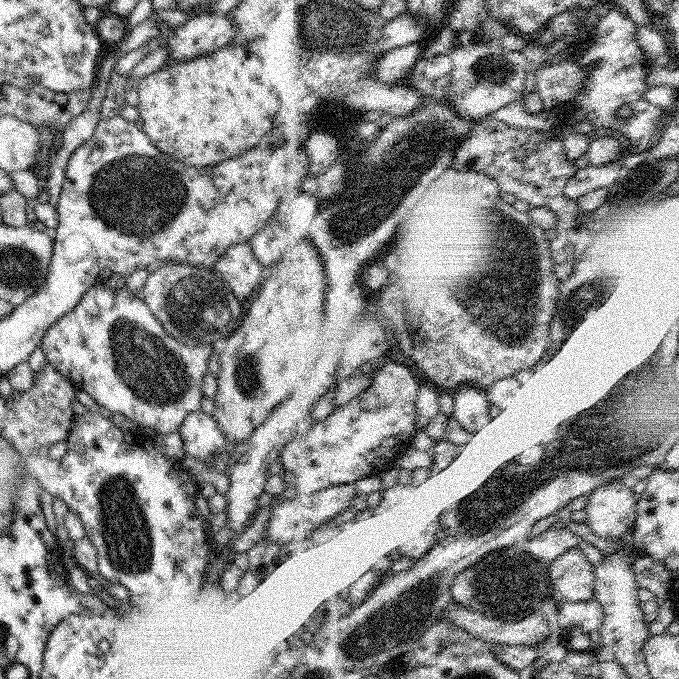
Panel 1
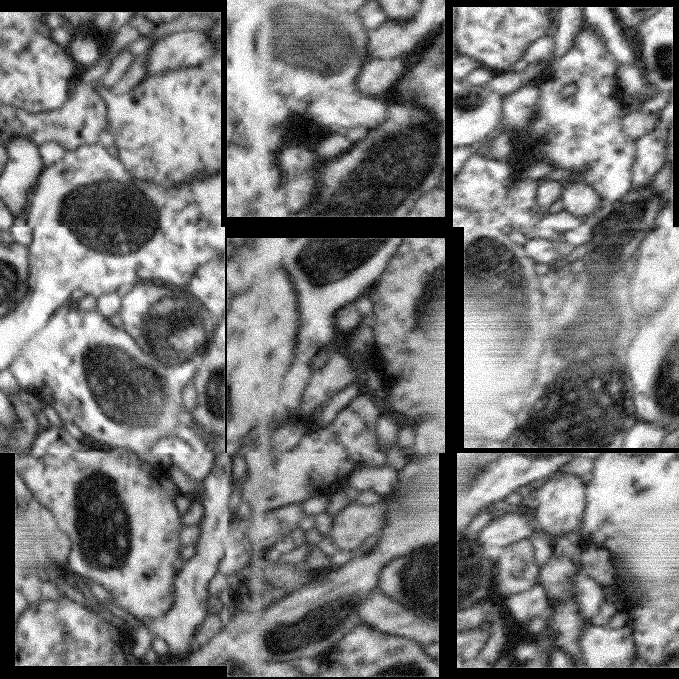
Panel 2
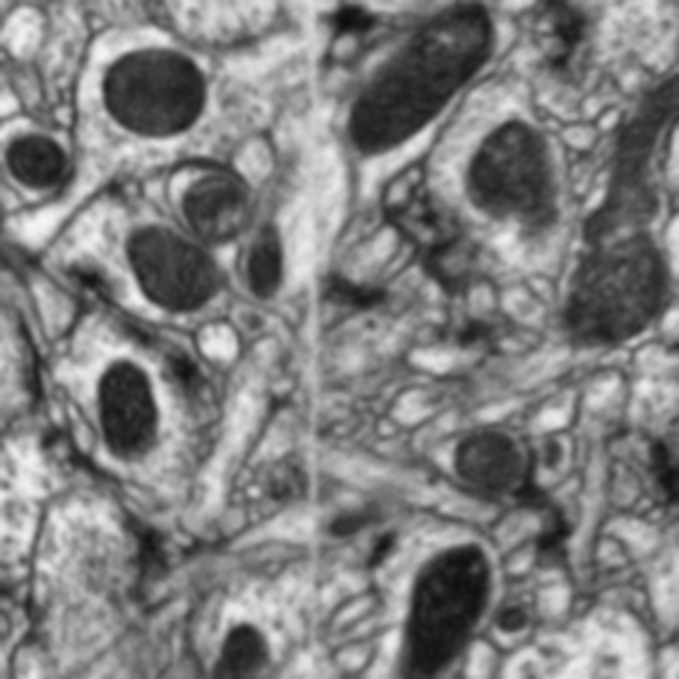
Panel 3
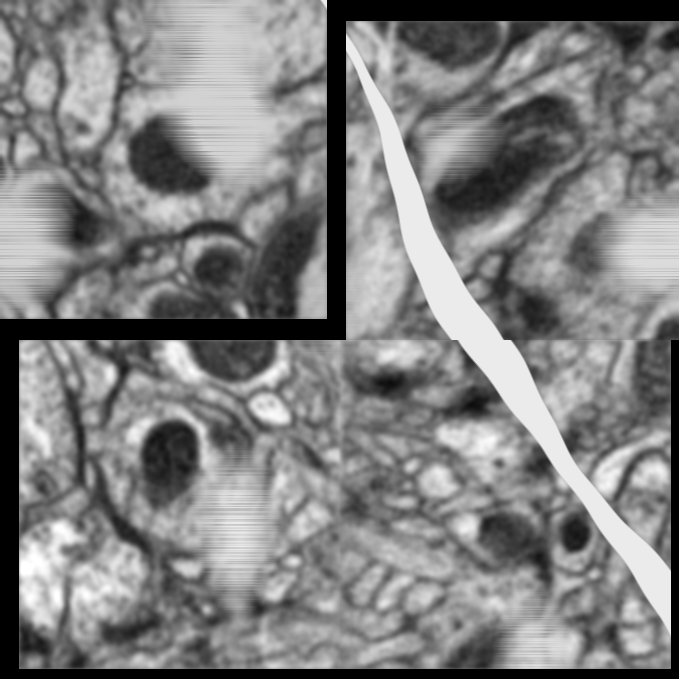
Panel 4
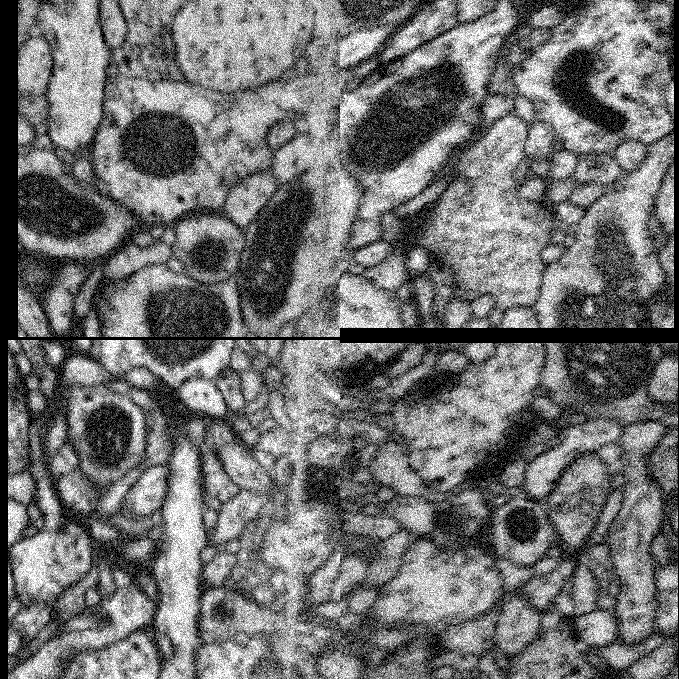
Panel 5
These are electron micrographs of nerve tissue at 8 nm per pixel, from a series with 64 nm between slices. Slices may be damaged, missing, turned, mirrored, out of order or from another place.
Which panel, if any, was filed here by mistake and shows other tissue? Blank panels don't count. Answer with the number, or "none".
none

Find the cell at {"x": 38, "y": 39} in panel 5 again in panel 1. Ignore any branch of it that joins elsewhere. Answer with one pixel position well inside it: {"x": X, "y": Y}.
{"x": 10, "y": 144}

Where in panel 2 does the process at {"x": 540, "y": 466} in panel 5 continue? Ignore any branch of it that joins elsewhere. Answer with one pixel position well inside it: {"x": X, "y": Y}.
{"x": 504, "y": 533}

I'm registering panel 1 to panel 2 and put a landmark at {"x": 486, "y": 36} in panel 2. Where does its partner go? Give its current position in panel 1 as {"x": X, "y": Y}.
{"x": 511, "y": 4}

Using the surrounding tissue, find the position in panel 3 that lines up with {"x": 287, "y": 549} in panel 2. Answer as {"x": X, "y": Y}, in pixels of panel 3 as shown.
{"x": 344, "y": 432}

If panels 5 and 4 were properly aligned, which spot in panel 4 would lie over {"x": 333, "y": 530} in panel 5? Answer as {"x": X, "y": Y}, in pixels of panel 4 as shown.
{"x": 372, "y": 541}

